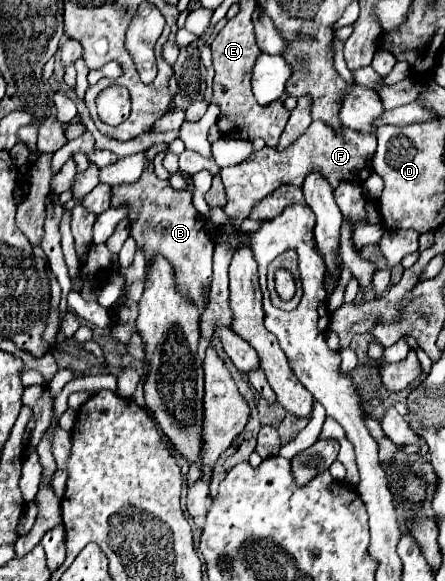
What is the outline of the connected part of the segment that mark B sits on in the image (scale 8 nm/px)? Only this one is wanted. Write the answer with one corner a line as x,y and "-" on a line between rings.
143,170
137,182
111,186
111,208
117,208
121,204
129,208
131,238
143,246
147,260
153,258
153,252
163,254
175,268
177,288
183,294
191,296
195,306
201,308
201,294
211,282
215,244
205,232
205,222
201,214
191,204
191,192
177,192
169,186
169,182
157,178
155,172

